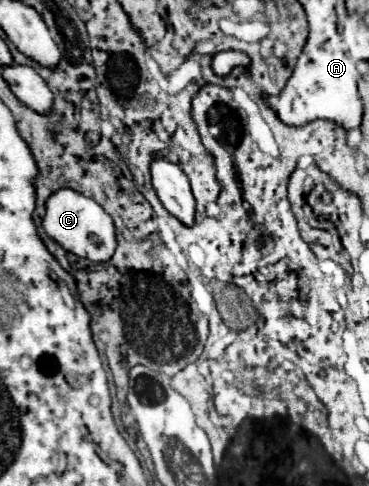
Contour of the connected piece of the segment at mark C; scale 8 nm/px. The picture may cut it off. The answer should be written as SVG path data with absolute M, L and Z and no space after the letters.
M58 189L48 197L42 227L46 235L66 251L90 261L108 261L116 249L116 233L110 215L94 199L72 189Z

